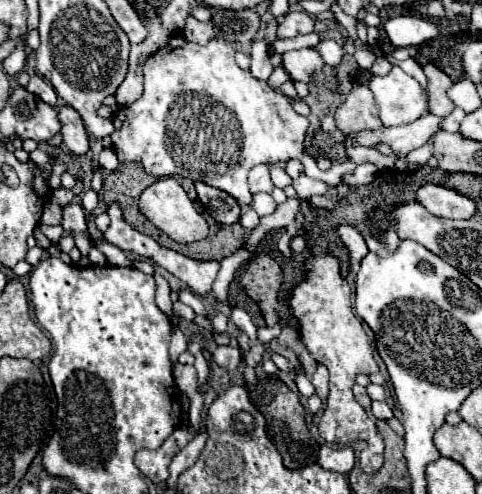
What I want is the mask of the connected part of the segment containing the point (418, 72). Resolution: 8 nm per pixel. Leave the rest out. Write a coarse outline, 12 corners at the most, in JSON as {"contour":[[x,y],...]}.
{"contour":[[390,53],[386,55],[392,65],[398,65],[408,75],[416,77],[426,91],[426,77],[422,67],[414,59],[398,61]]}

